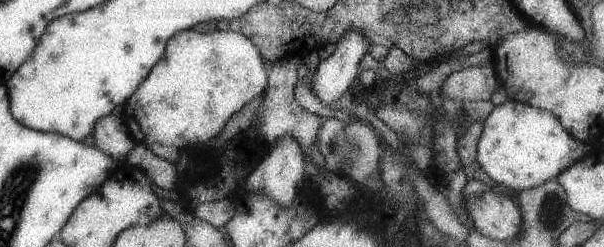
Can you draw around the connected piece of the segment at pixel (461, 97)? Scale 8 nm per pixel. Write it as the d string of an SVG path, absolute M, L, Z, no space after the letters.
M468 66L450 73L442 82L439 95L457 102L489 100L490 94L501 85L492 66Z

